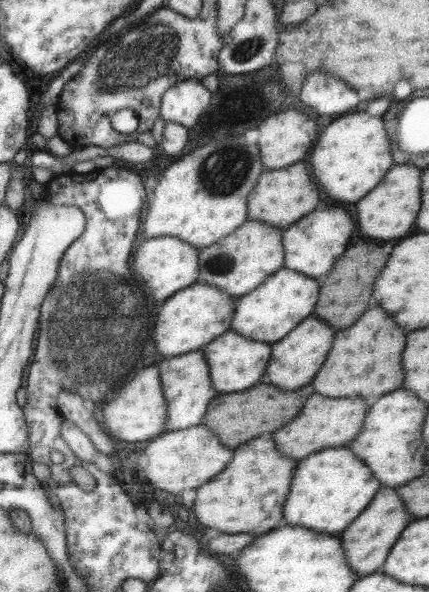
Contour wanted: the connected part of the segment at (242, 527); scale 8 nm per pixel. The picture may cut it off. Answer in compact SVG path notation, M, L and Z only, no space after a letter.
M257 437L235 449L227 469L199 489L193 511L201 525L213 527L223 533L253 533L261 535L271 531L283 521L283 505L289 495L291 479L298 460L281 457L269 437Z

